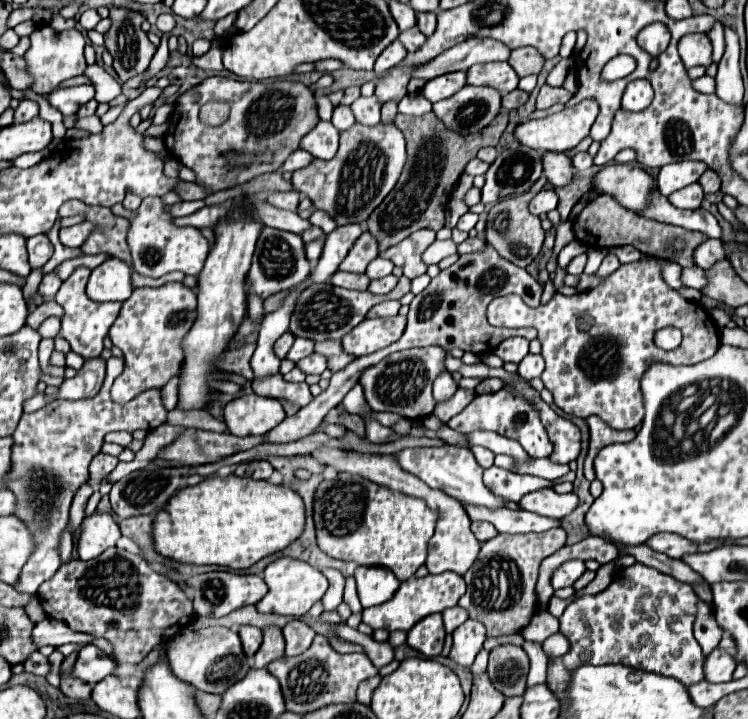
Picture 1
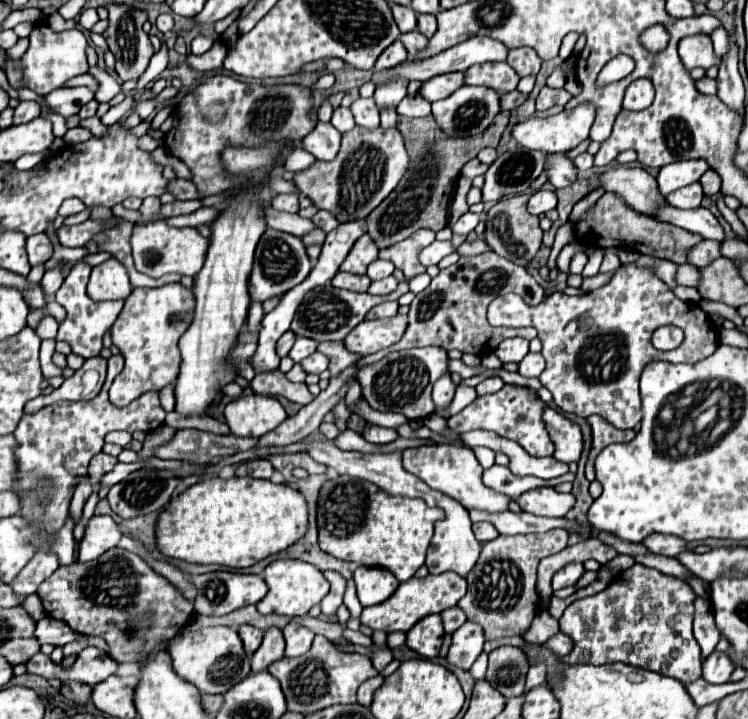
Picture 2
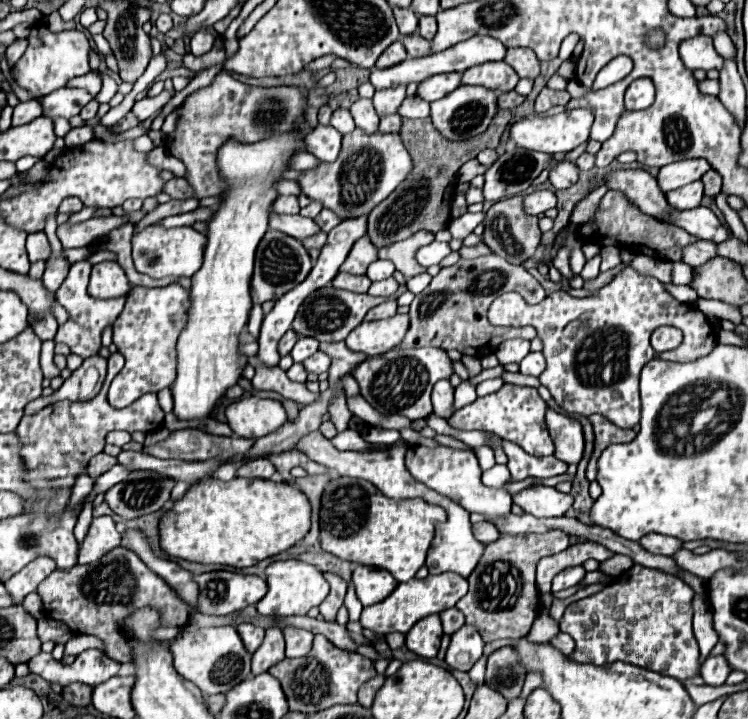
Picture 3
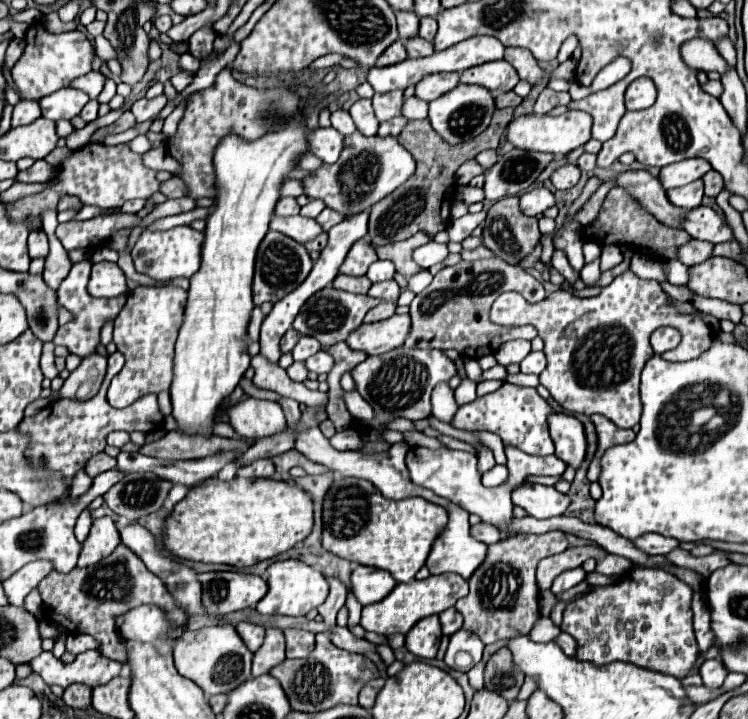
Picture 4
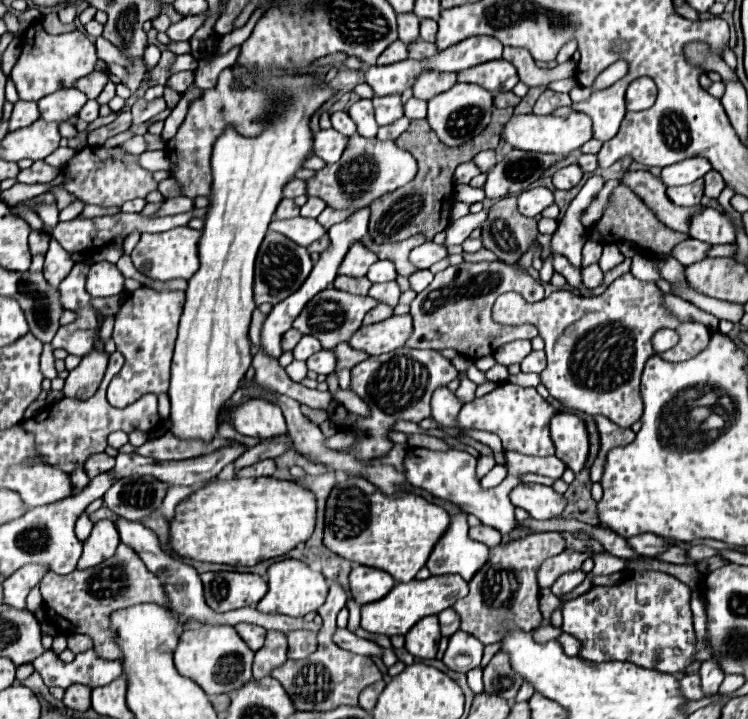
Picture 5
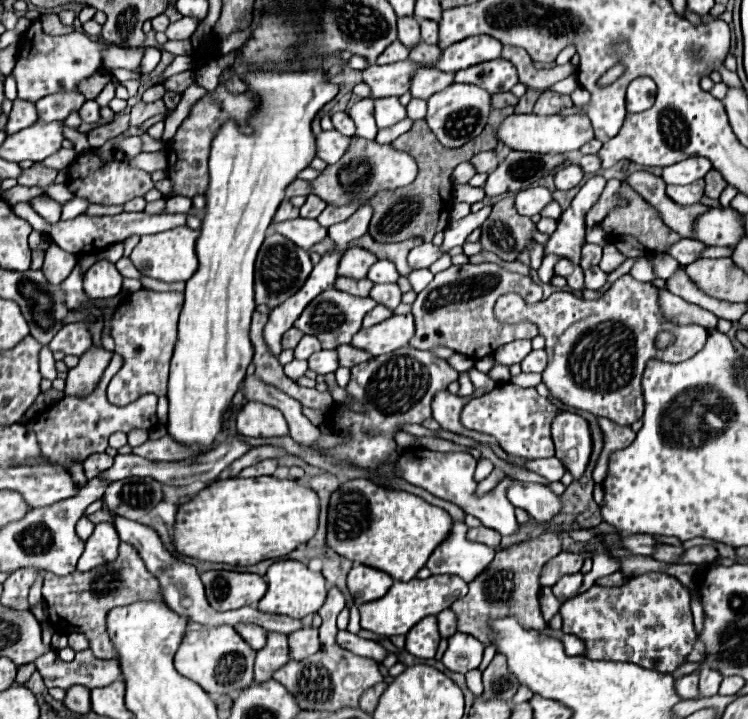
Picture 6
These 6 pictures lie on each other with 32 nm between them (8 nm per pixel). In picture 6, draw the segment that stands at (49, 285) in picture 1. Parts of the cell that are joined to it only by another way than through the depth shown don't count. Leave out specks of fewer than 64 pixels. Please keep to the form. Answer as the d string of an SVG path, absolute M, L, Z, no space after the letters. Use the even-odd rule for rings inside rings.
M50 244L50 248L46 250L44 266L42 266L42 272L48 278L48 282L62 284L70 276L72 268L76 268L76 256L60 250L56 244Z

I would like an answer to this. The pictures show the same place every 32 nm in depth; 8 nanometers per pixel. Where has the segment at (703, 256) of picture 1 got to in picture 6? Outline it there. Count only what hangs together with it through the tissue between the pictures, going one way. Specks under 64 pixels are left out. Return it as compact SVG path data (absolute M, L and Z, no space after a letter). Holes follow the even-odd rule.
M682 238L678 240L676 244L672 244L672 248L668 248L668 256L676 258L682 266L694 262L700 258L700 252L706 248L706 244L700 244L700 240L688 240L688 238Z

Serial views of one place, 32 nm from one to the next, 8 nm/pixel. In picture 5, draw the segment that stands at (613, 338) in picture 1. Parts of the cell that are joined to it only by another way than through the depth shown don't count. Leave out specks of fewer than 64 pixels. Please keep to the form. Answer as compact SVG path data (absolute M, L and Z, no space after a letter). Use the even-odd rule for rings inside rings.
M624 274L624 276L616 278L606 288L604 294L600 294L596 298L580 298L580 296L574 296L572 292L560 290L560 292L552 292L542 302L528 304L520 294L506 292L506 294L498 296L498 300L494 302L492 316L500 324L516 326L516 324L538 324L536 318L548 318L548 312L558 308L558 306L562 306L562 308L564 306L566 308L572 308L572 306L574 308L598 308L596 312L588 312L584 318L580 318L578 322L568 326L554 340L546 340L548 366L542 372L542 384L550 390L550 396L554 396L566 408L574 408L574 410L594 414L594 416L600 414L600 416L606 416L608 420L612 420L614 424L620 424L622 428L630 428L634 422L640 420L642 408L644 408L642 406L642 396L640 396L640 374L642 374L642 368L644 368L646 360L656 354L654 348L652 348L652 336L662 328L676 330L676 334L680 338L678 344L674 348L658 354L662 360L668 360L668 362L684 362L684 360L696 356L698 352L702 352L708 346L708 336L712 336L710 328L706 328L698 322L680 322L674 316L670 316L660 300L662 300L662 290L654 282L640 282L632 274Z

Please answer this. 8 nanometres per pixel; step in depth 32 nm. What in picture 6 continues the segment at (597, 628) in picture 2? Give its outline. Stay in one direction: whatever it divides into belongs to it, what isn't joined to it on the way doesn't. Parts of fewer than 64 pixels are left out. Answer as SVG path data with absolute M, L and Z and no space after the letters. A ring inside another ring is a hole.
M664 572L632 576L620 588L594 584L584 594L564 602L560 616L562 630L586 644L584 656L592 660L632 662L662 674L670 674L682 666L698 638L686 586Z

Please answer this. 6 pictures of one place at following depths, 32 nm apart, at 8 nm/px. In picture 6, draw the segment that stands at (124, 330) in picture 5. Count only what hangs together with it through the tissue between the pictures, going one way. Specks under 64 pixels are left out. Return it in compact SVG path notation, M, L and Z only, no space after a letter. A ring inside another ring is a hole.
M138 290L134 294L130 294L128 300L120 304L120 308L116 308L116 312L112 314L112 320L110 320L110 336L116 342L114 352L124 358L124 364L122 364L120 372L108 384L108 400L112 404L124 406L124 404L140 398L142 394L148 394L148 392L152 392L156 396L166 396L168 366L170 366L170 358L174 354L174 346L176 346L176 340L178 340L176 326L178 326L178 316L180 316L180 310L182 310L182 302L184 302L182 292Z

